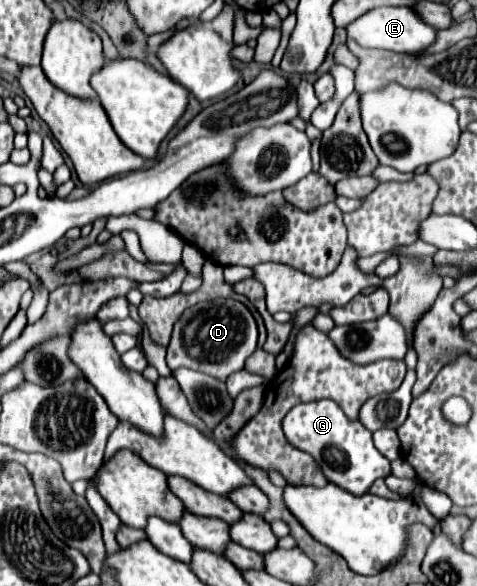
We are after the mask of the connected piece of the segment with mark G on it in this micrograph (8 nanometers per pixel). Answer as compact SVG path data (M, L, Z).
M335 400L297 404L283 420L287 440L313 456L325 478L351 494L365 494L377 478L391 474L391 462L375 448L373 434L359 422L345 416Z

